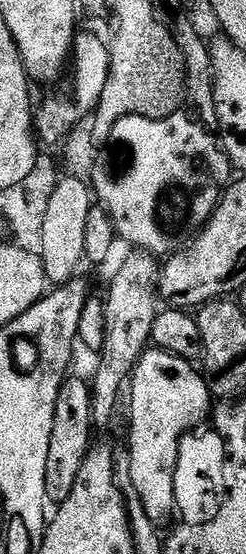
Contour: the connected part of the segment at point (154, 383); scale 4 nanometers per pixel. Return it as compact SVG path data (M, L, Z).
M159 348L145 349L133 367L130 377L132 388L132 419L128 422L128 460L127 477L132 477L131 489L142 500L142 508L146 516L160 520L167 510L176 510L176 497L174 496L176 452L182 435L197 420L205 417L209 409L210 391L204 383L204 375L190 364L187 357L180 357L168 350Z

